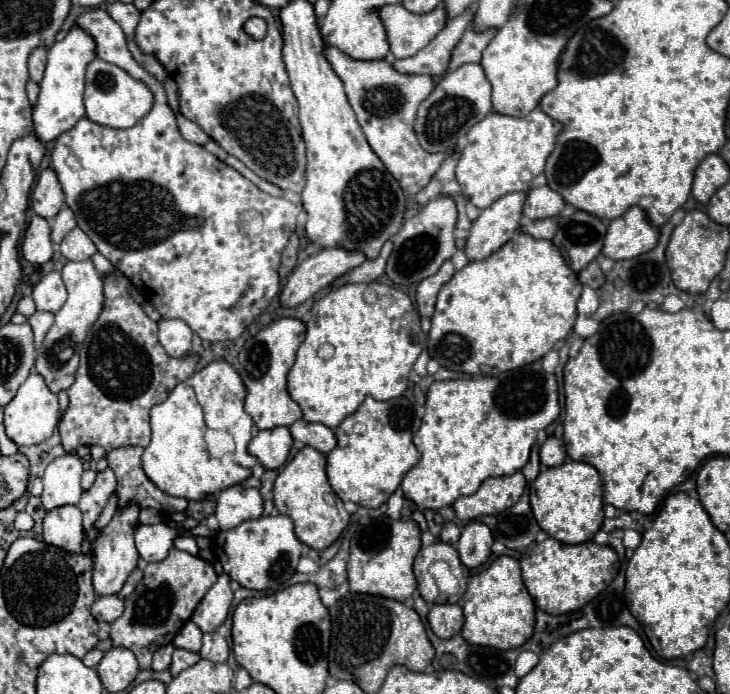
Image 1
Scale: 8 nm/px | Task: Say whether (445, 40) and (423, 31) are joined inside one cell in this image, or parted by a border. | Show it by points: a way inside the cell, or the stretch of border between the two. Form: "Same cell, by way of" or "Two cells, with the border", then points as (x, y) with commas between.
Two cells, with the border (392, 59), (405, 59), (415, 55), (444, 29), (447, 20)

